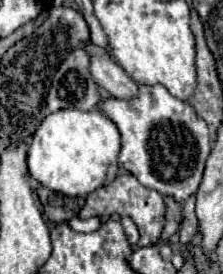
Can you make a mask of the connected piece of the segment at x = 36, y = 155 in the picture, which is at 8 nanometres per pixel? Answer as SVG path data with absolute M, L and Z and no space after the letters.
M61 109L47 115L37 127L27 155L29 173L35 181L55 193L63 193L67 197L87 197L117 177L119 149L119 129L107 115L97 109Z

